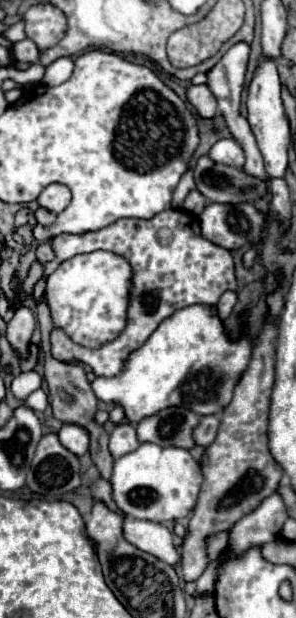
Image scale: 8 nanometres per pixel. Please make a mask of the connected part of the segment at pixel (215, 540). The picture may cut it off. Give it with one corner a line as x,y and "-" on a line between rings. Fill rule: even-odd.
229,529
229,531
219,531
219,533
211,535
211,537
207,537
205,543
207,543
207,557
209,557
209,563
213,563
213,561
219,557
219,553
225,551
227,541
229,541
229,533
231,533
231,529

